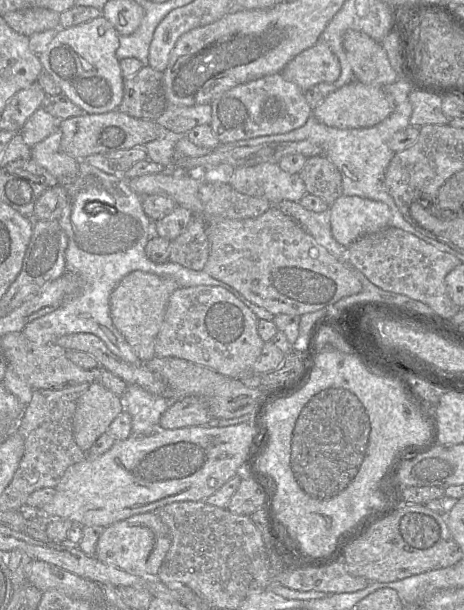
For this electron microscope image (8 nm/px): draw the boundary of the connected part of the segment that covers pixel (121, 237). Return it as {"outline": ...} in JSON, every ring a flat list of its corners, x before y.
{"outline":[[80,160,77,177,70,184,64,185,67,189,69,201,64,208,59,223,68,238,68,246,65,251,66,273,72,273,80,279,80,289,72,298,65,301,58,309,30,322,22,332,27,339,37,346,54,344,56,339,74,333,91,333,99,337,107,348,116,356,126,362,140,365,142,362,133,352,123,335,115,328,110,316,110,294,121,279,132,271,153,273,162,277,173,278,178,287,192,287,198,285,218,286,231,292,244,305,246,305,258,319,273,321,274,316,266,309,255,305,247,300,239,291,232,286,214,279,203,270,195,271,183,267,180,264,168,260,165,263,151,261,145,251,145,247,153,234,153,222,146,215,142,205,142,196,133,191,124,176,112,175]]}

